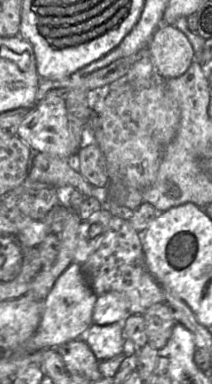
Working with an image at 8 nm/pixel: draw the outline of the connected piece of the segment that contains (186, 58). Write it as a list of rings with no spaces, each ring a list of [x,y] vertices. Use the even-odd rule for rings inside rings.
[[[160,25],[148,46],[154,69],[164,79],[183,75],[194,60],[194,50],[187,37],[173,25]]]

